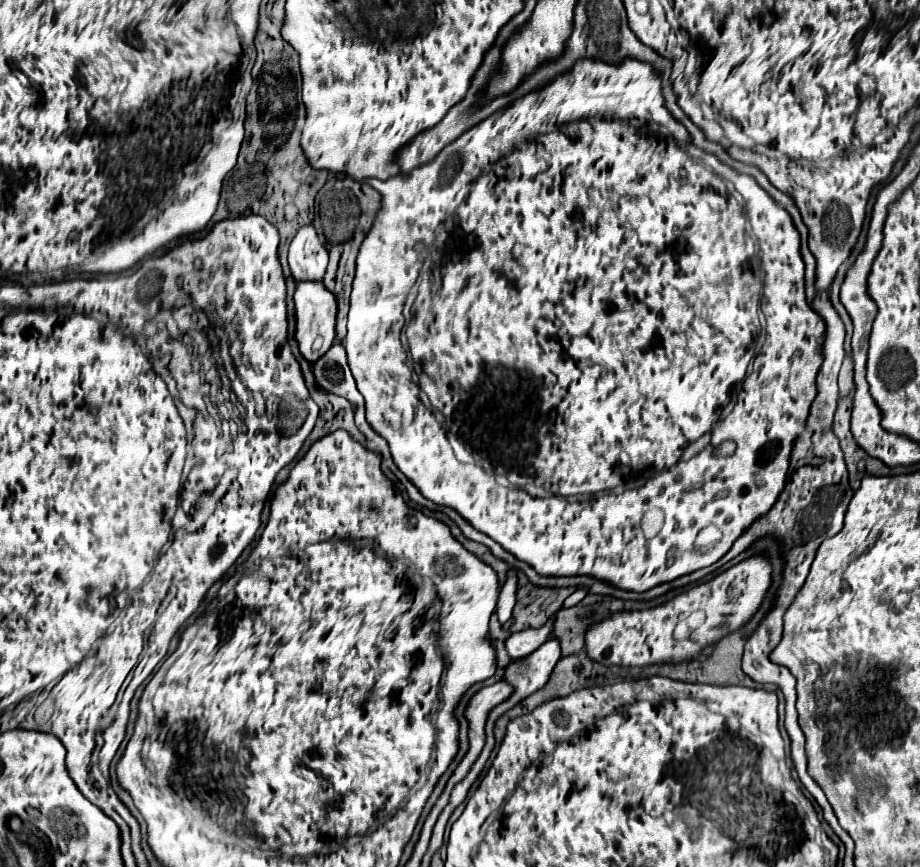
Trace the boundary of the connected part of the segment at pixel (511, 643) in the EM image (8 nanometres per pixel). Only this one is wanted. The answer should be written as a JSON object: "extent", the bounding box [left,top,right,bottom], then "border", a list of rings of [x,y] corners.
{"extent":[507,619,553,659],"border":[[[553,619],[539,627],[539,629],[527,629],[527,631],[519,631],[519,633],[513,633],[509,639],[507,639],[507,651],[511,655],[511,659],[525,659],[529,657],[529,653],[537,651],[545,639],[549,639],[551,635],[551,629],[553,629]]]}

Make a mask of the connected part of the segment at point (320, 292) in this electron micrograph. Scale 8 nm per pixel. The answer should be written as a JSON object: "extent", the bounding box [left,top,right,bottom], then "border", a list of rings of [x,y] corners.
{"extent":[295,281,337,363],"border":[[[311,281],[299,283],[295,291],[295,319],[297,319],[295,337],[299,341],[299,351],[309,363],[317,363],[319,357],[323,357],[335,341],[335,323],[337,323],[335,295],[329,293],[323,283],[311,283]]]}

